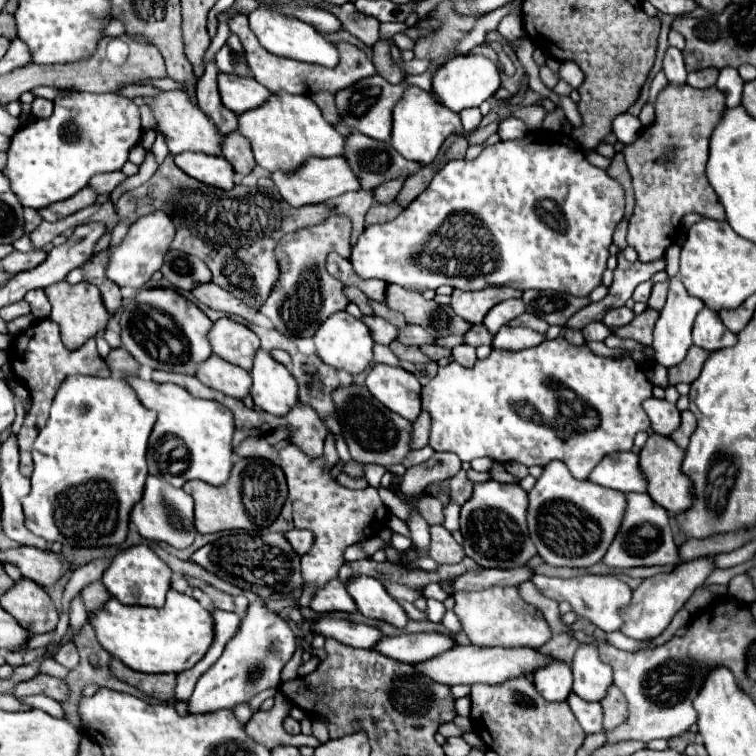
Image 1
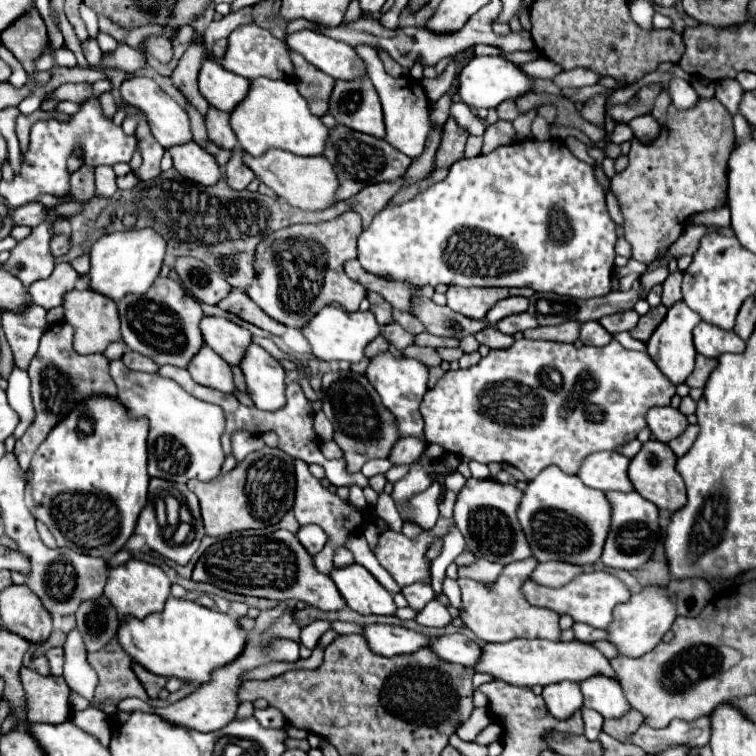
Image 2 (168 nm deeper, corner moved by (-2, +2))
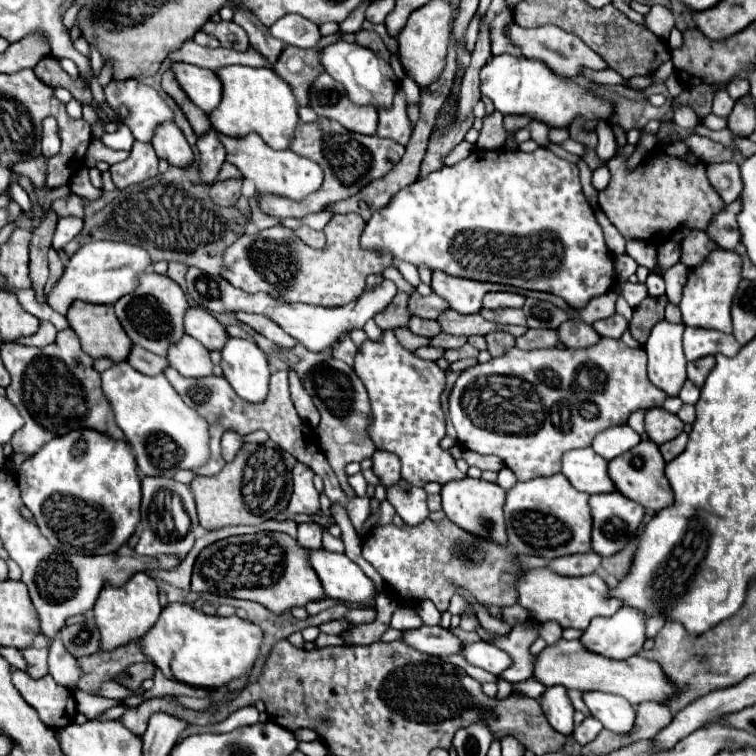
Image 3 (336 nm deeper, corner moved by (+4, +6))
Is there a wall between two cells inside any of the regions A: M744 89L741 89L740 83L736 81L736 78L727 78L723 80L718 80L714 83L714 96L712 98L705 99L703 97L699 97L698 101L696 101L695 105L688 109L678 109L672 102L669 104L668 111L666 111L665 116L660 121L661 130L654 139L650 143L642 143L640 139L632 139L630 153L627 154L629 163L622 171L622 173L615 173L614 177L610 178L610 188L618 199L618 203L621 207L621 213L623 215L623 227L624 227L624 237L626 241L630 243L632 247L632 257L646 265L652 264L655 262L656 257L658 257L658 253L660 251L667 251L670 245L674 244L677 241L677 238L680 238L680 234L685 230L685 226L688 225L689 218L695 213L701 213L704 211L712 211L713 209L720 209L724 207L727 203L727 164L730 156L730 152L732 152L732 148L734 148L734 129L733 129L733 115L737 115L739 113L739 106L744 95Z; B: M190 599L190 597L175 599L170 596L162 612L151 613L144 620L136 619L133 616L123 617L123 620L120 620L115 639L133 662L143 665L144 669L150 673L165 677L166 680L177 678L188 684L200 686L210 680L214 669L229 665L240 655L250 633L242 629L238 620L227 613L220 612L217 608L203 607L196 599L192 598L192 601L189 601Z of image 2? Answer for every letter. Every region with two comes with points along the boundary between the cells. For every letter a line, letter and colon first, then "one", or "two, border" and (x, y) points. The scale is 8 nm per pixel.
A: two, border (715, 95), (715, 98), (732, 115)
B: one

